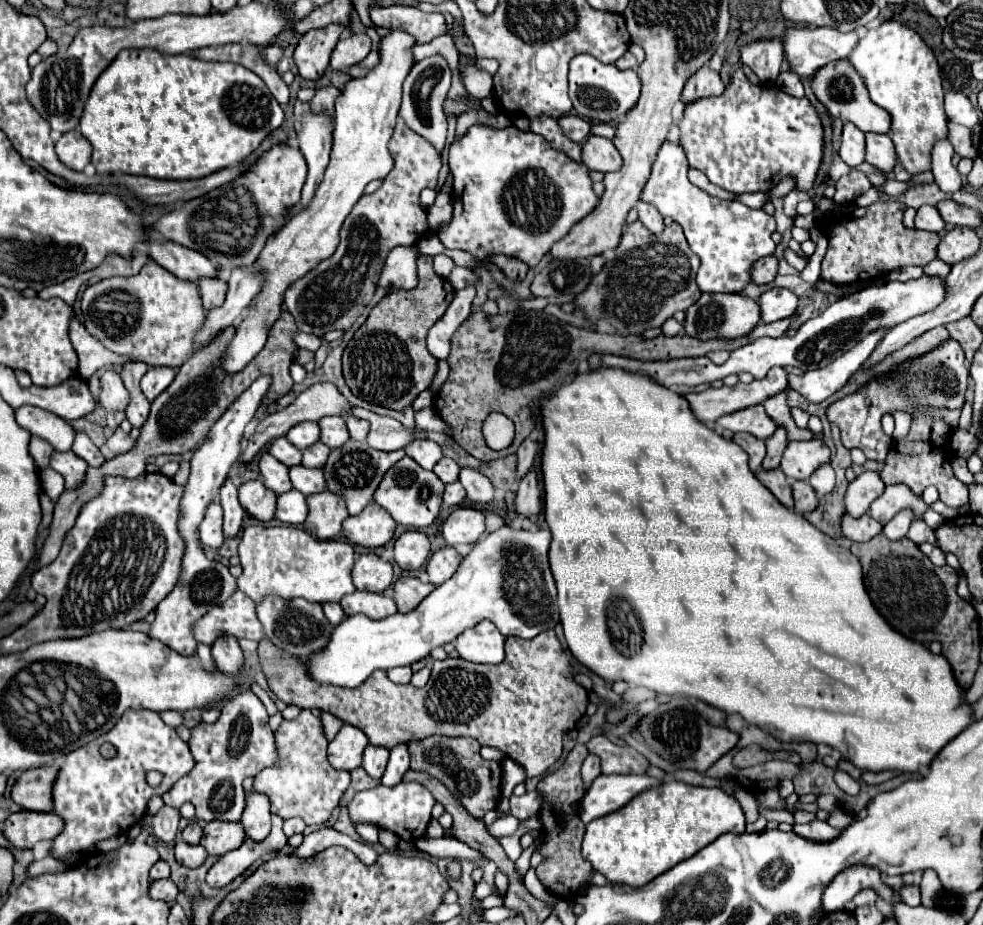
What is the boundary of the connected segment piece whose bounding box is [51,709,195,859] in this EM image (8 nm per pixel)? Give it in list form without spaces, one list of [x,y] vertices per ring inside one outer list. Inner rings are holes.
[[[145,709],[127,711],[109,733],[103,733],[67,755],[67,763],[61,767],[53,787],[53,811],[65,819],[65,829],[53,839],[51,853],[61,859],[69,853],[87,851],[101,839],[125,833],[145,817],[147,801],[153,795],[163,795],[171,789],[171,785],[189,773],[193,765],[195,761],[187,743],[177,737],[173,727],[161,721],[159,713]],[[103,743],[115,745],[117,755],[113,759],[101,757],[99,747]],[[151,769],[163,773],[163,781],[157,787],[151,787],[145,781],[145,773]]]

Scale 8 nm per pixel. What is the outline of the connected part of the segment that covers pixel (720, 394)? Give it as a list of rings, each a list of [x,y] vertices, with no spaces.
[[[773,367],[765,379],[759,379],[759,381],[755,379],[755,381],[749,383],[749,385],[745,385],[745,383],[737,383],[737,385],[733,385],[732,387],[723,385],[723,387],[719,387],[719,389],[709,387],[707,391],[691,393],[691,395],[685,395],[685,397],[687,397],[687,401],[689,401],[689,405],[691,405],[691,411],[695,413],[695,417],[697,417],[699,421],[711,425],[711,423],[715,423],[719,417],[723,417],[723,415],[727,415],[727,413],[735,413],[735,411],[745,409],[745,407],[759,405],[759,403],[767,401],[769,397],[787,391],[787,387],[789,387],[789,381],[787,381],[787,373],[785,373],[785,369],[783,369],[783,367]]]

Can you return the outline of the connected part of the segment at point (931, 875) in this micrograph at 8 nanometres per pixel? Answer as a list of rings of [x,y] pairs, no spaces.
[[[925,869],[923,871],[923,881],[920,883],[921,903],[925,907],[935,907],[937,901],[937,893],[941,893],[943,885],[937,877],[937,873],[933,869]]]

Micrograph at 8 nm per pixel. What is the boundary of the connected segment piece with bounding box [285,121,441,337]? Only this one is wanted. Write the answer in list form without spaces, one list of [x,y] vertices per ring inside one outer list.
[[[397,121],[389,151],[395,167],[375,193],[361,197],[353,207],[341,227],[341,243],[333,257],[321,261],[285,293],[285,309],[293,315],[297,329],[303,333],[323,337],[333,329],[347,331],[371,301],[387,253],[395,245],[415,245],[421,235],[429,231],[427,213],[419,207],[419,193],[425,187],[435,189],[441,169],[439,155],[429,141],[407,129],[403,121]]]

